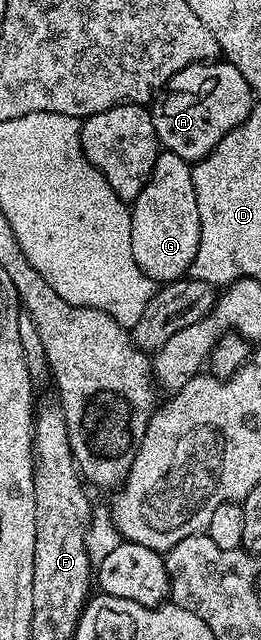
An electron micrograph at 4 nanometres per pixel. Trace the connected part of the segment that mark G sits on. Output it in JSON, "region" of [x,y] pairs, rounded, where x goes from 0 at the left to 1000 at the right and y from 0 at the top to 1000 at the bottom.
{"region":[[[609,238],[582,273],[506,316],[506,398],[594,442],[701,438],[728,425],[728,413],[751,405],[751,386],[766,386],[766,330],[751,323],[751,292],[732,253],[690,242]]]}

